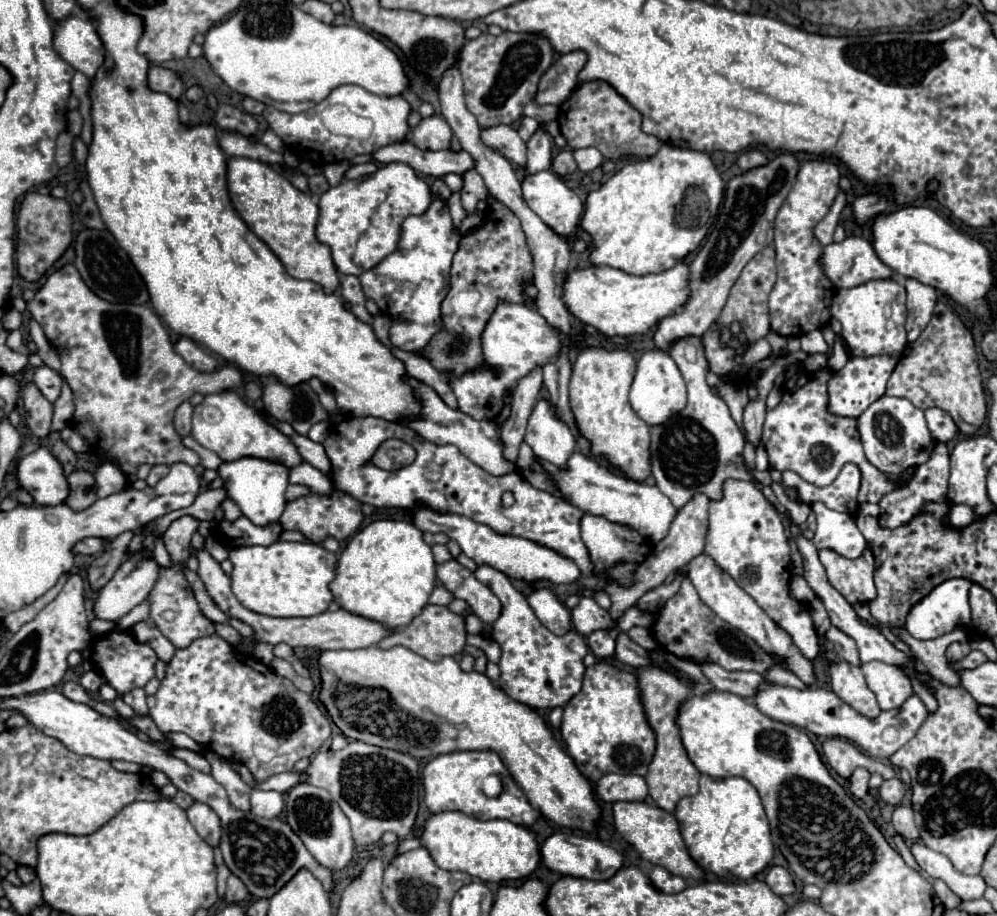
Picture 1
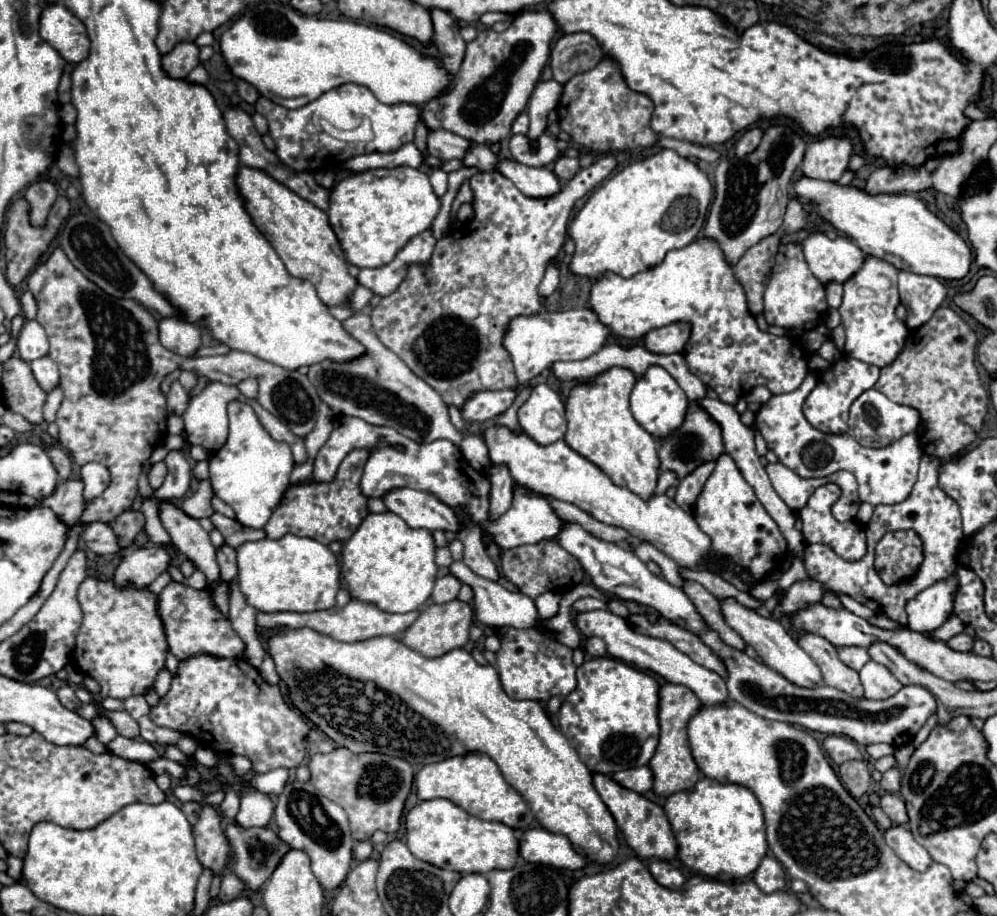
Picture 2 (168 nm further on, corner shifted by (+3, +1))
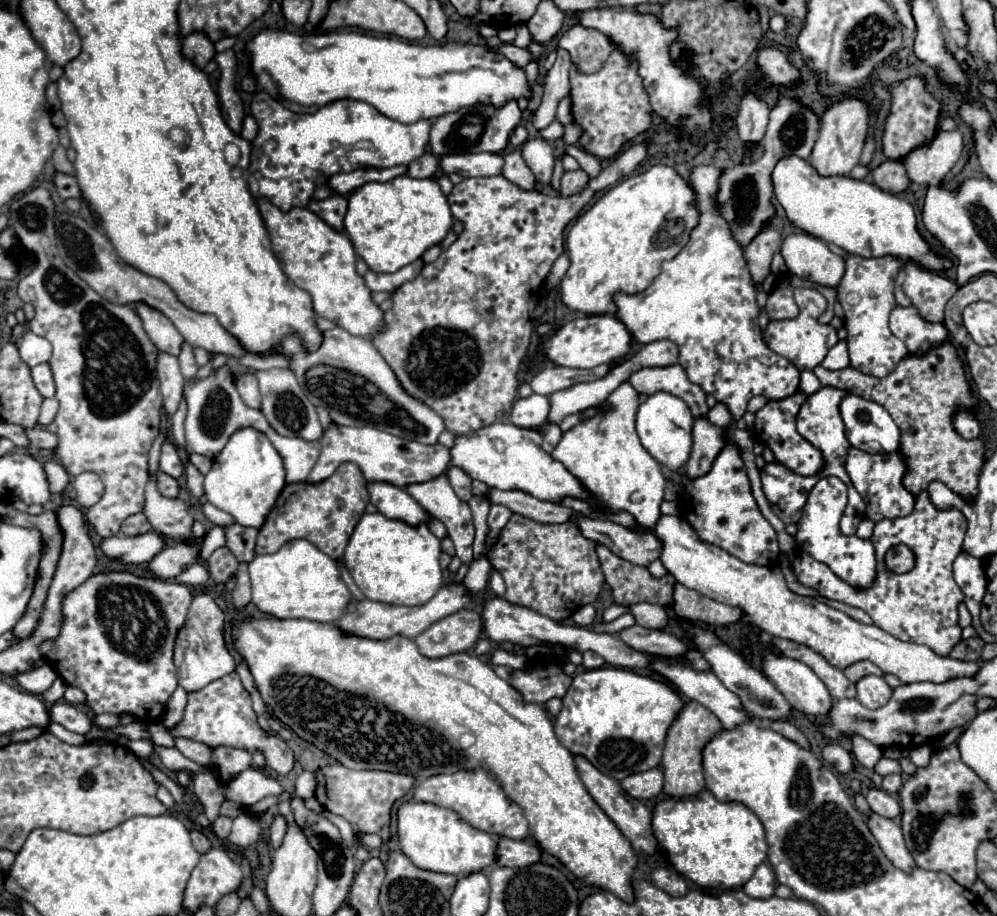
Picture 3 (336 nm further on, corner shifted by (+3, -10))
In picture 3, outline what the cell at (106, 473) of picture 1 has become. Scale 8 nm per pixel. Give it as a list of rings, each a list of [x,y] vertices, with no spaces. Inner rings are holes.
[[[84,472],[74,478],[74,490],[78,504],[86,510],[100,500],[100,496],[104,494],[104,484],[94,472]]]

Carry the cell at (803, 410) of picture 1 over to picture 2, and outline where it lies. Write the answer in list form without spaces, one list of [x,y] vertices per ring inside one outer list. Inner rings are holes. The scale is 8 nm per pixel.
[[[808,373],[804,383],[798,389],[782,395],[772,395],[758,409],[754,423],[758,431],[764,435],[768,449],[772,449],[778,455],[778,459],[800,477],[826,477],[840,469],[850,471],[858,481],[860,499],[866,503],[894,505],[904,501],[916,483],[918,463],[922,459],[918,435],[908,433],[900,441],[874,449],[874,447],[862,447],[848,433],[842,433],[842,435],[822,433],[814,429],[802,413],[802,405],[814,387],[816,387],[816,375]]]

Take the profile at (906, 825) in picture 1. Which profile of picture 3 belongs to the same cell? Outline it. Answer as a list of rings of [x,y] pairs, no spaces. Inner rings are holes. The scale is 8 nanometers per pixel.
[[[870,788],[870,792],[866,794],[866,802],[870,804],[870,808],[872,808],[876,814],[880,814],[880,816],[884,816],[884,818],[894,820],[894,818],[898,818],[898,816],[902,814],[898,800],[896,800],[892,794],[884,792],[884,790]]]

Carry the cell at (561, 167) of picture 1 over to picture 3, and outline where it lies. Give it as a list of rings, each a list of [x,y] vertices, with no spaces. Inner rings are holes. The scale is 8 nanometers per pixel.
[[[578,168],[574,172],[564,172],[562,180],[560,180],[560,194],[562,196],[570,196],[570,194],[576,194],[584,188],[584,184],[588,182],[588,174]]]

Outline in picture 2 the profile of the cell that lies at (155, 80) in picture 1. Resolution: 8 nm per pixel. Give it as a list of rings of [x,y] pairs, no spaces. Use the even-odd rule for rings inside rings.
[[[182,41],[180,45],[176,45],[176,49],[172,49],[172,53],[166,53],[162,57],[162,65],[164,65],[164,71],[170,75],[170,77],[176,77],[176,79],[184,79],[198,63],[198,53],[200,53],[200,47],[192,41]]]

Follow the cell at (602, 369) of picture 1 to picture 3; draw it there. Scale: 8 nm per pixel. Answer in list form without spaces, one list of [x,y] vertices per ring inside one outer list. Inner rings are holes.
[[[622,382],[598,408],[596,416],[582,418],[574,428],[564,432],[552,456],[560,460],[594,496],[598,496],[604,502],[604,508],[610,512],[626,510],[642,528],[650,530],[660,518],[666,478],[662,466],[644,450],[636,434],[634,418],[638,404],[638,392],[628,382]]]

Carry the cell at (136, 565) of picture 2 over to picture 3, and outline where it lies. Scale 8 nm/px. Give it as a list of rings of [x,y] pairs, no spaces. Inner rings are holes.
[[[194,538],[194,542],[180,542],[180,544],[170,544],[164,548],[160,554],[156,554],[148,562],[148,570],[162,580],[172,580],[180,572],[184,572],[188,566],[196,564],[198,560],[198,550],[200,550],[202,538]]]

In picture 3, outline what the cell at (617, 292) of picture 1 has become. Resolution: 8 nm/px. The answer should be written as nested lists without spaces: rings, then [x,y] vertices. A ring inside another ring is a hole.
[[[698,166],[690,174],[690,186],[694,188],[696,206],[700,210],[700,222],[694,228],[692,236],[700,236],[700,244],[698,240],[692,240],[676,258],[664,262],[662,272],[644,292],[616,292],[614,316],[626,326],[636,344],[648,344],[664,338],[678,344],[678,363],[682,368],[686,368],[688,378],[698,384],[706,394],[712,394],[718,402],[726,404],[732,414],[732,420],[738,422],[746,412],[748,400],[754,396],[764,396],[766,400],[784,400],[796,394],[800,384],[800,370],[790,360],[770,350],[762,338],[762,330],[758,328],[756,290],[752,286],[742,248],[732,240],[728,224],[724,224],[724,220],[720,220],[720,214],[716,212],[714,198],[718,176],[720,168],[716,166]]]

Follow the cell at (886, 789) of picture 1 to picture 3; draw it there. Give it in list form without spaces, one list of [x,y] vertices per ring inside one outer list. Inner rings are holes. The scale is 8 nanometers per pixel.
[[[900,774],[886,776],[886,778],[884,778],[884,782],[882,782],[882,790],[886,790],[886,792],[888,792],[888,794],[892,794],[892,796],[896,796],[900,788],[902,788],[902,778],[900,778]]]

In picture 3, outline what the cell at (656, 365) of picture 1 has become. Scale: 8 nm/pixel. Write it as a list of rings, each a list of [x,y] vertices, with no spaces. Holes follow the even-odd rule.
[[[656,392],[650,394],[638,408],[636,414],[636,432],[640,436],[642,446],[664,466],[670,470],[678,470],[682,464],[686,464],[690,450],[692,450],[692,414],[684,400],[678,396],[672,396],[668,392]]]

